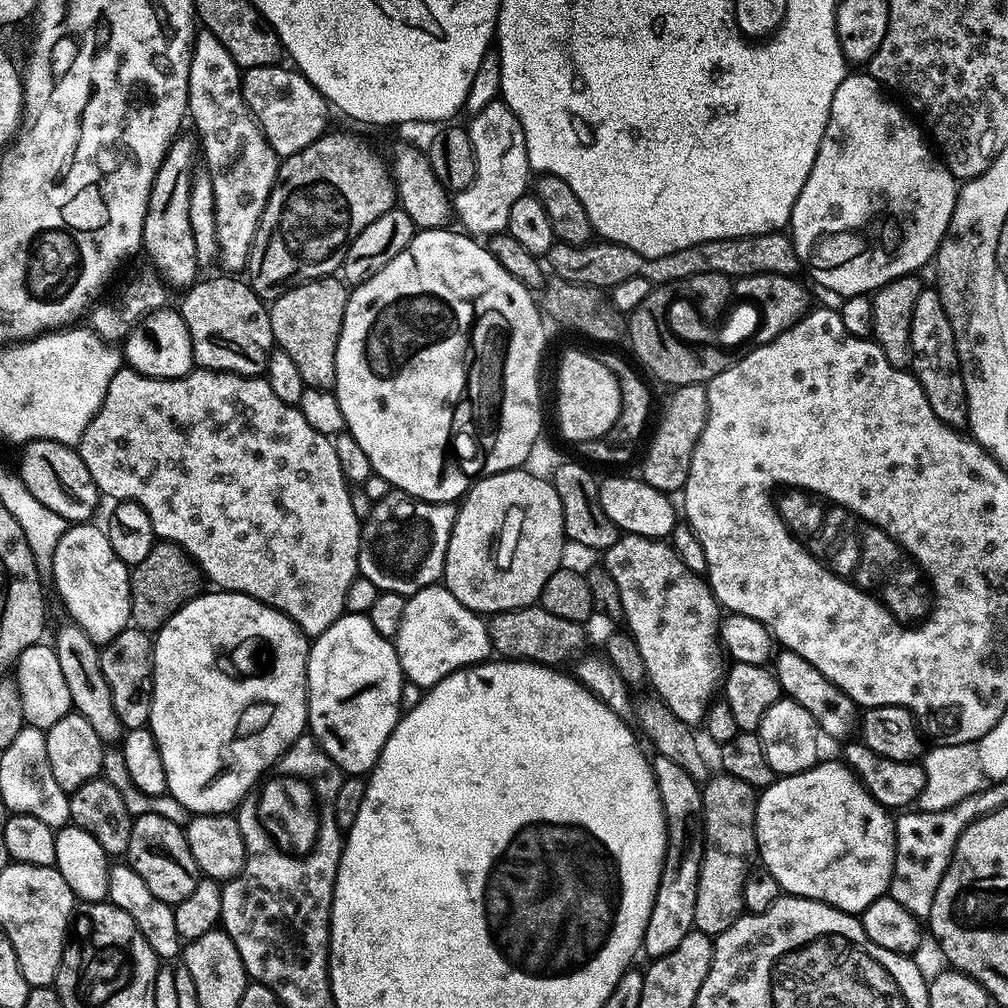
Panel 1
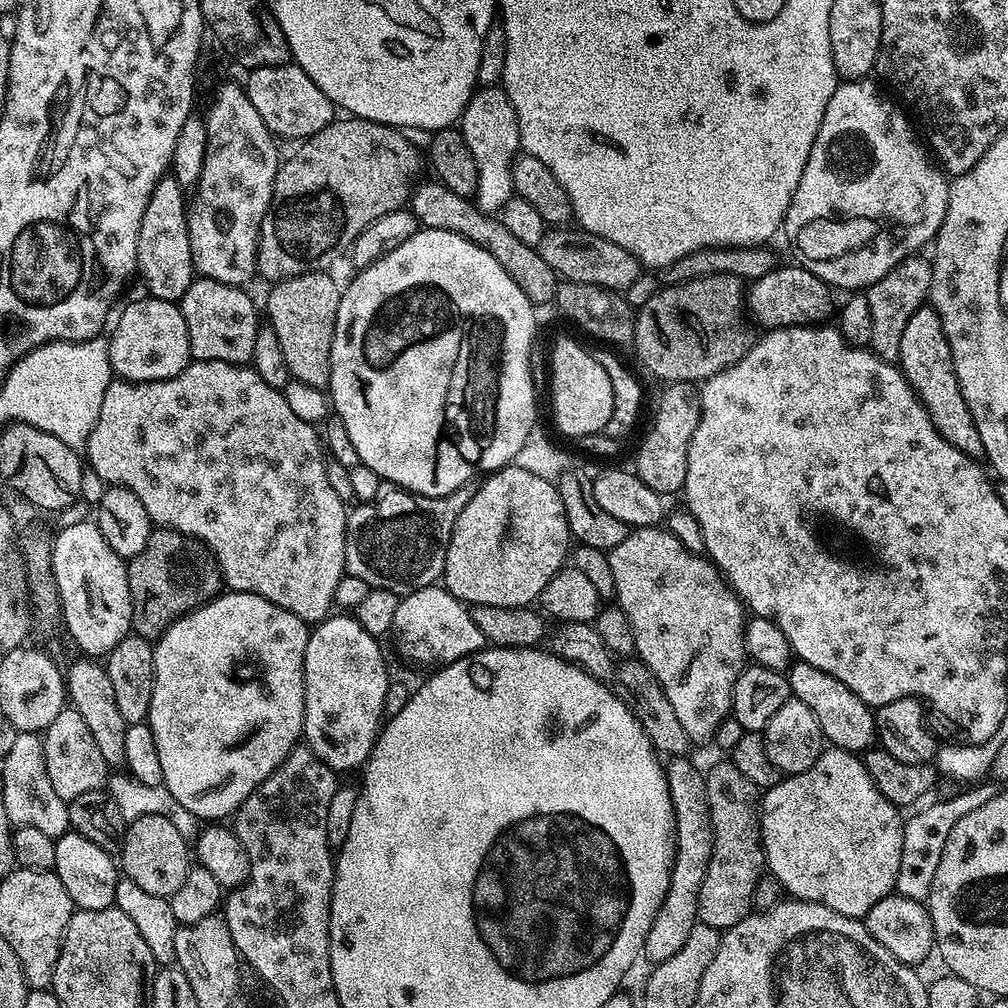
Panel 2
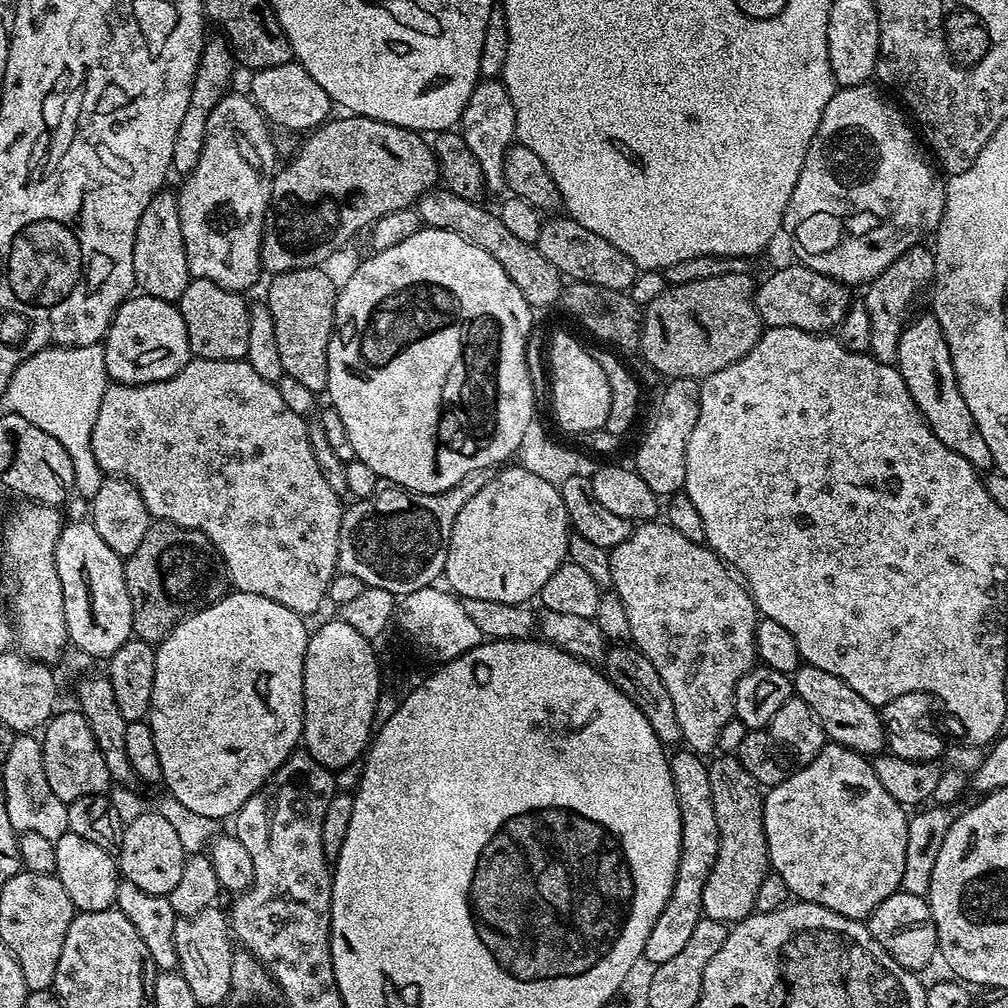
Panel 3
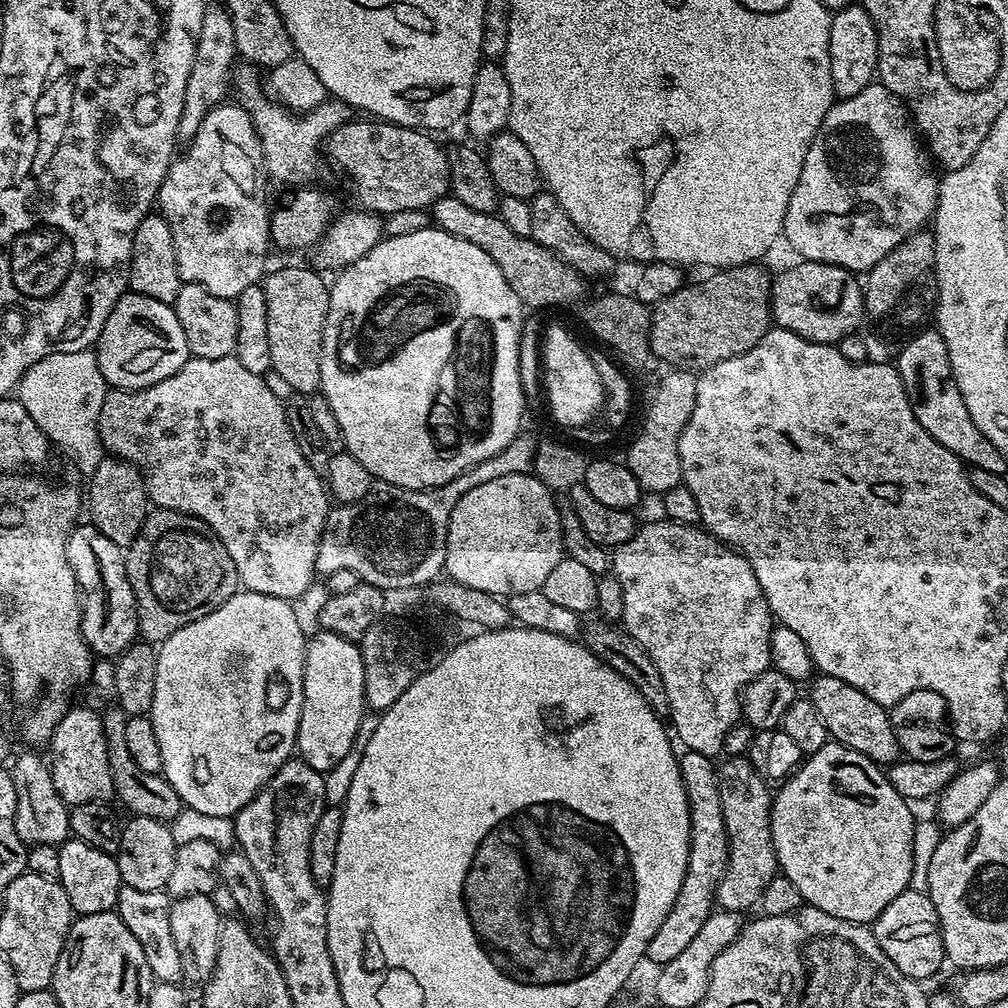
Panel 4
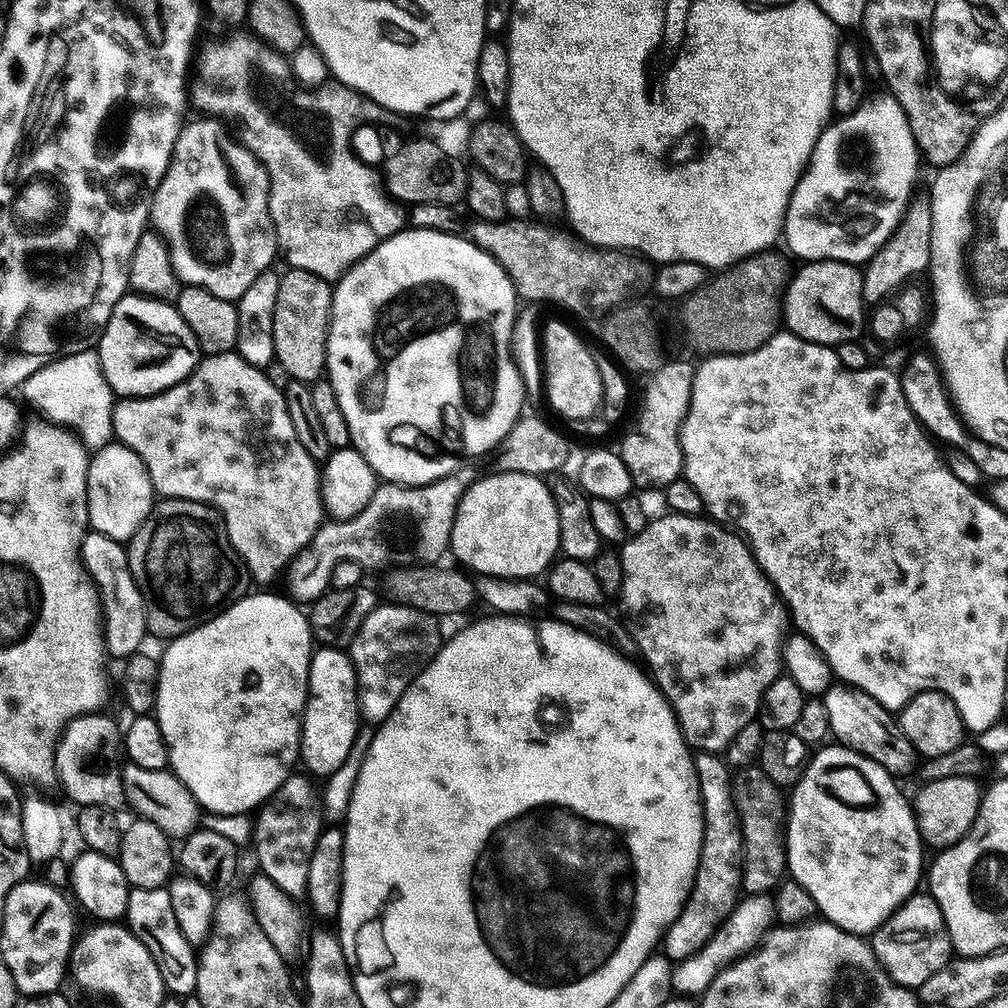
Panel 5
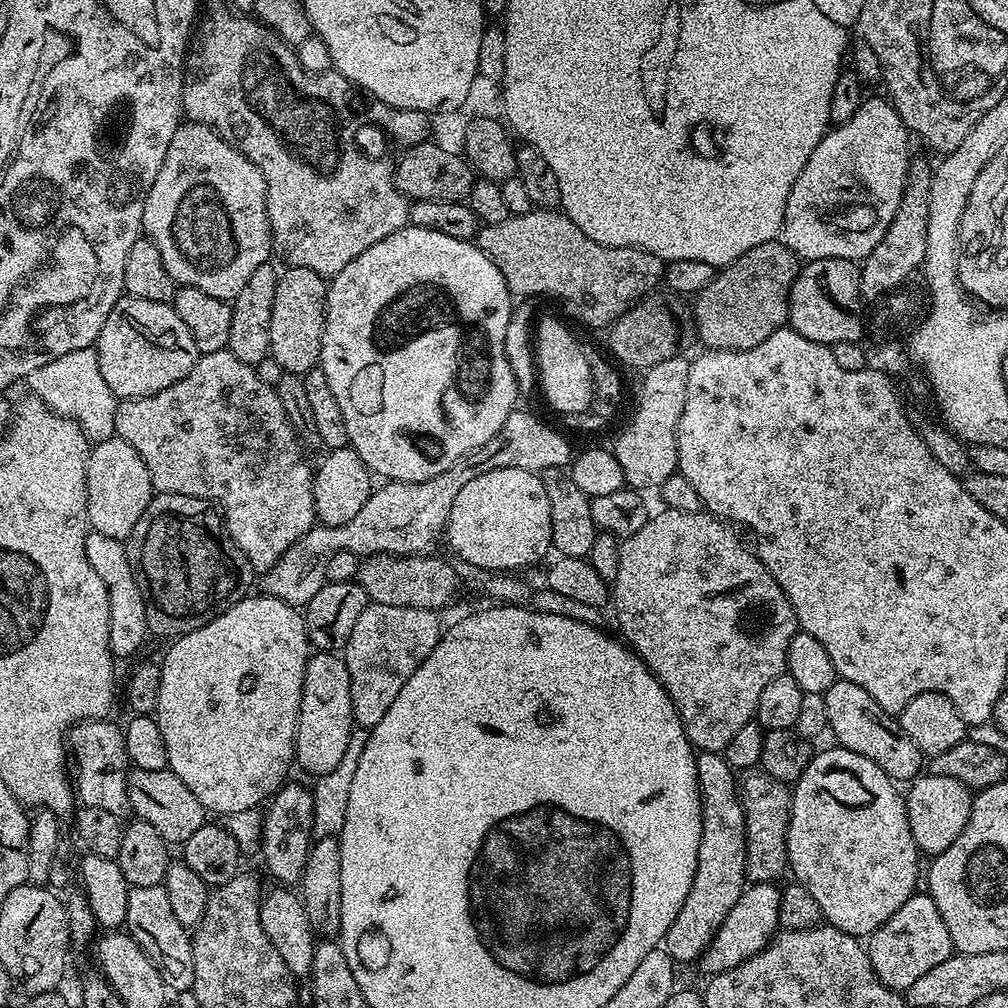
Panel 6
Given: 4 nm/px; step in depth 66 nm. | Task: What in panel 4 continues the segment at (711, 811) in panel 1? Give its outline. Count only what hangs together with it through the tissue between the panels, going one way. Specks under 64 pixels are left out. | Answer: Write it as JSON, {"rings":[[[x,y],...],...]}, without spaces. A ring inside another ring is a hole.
{"rings":[[[747,755],[730,756],[719,761],[716,769],[718,782],[718,798],[722,798],[722,820],[726,822],[728,835],[728,865],[718,882],[716,904],[723,911],[747,913],[747,908],[756,908],[761,903],[763,892],[770,885],[771,880],[778,875],[776,851],[772,841],[772,797],[774,795],[769,781],[763,780],[754,770],[754,766]]]}

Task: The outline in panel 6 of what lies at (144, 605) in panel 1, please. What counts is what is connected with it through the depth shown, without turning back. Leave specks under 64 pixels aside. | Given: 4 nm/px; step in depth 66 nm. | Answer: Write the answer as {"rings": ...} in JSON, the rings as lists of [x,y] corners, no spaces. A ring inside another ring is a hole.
{"rings":[[[156,492],[152,500],[146,506],[146,510],[142,514],[142,518],[138,518],[138,522],[134,526],[134,530],[128,536],[126,541],[126,551],[128,553],[128,561],[132,567],[134,578],[140,587],[140,593],[144,599],[146,606],[146,622],[148,623],[148,631],[153,637],[155,636],[172,636],[171,638],[179,638],[185,636],[187,632],[198,630],[202,626],[206,626],[214,618],[218,618],[226,610],[230,610],[238,601],[245,599],[249,595],[248,587],[252,584],[252,575],[254,569],[252,563],[248,560],[248,555],[236,545],[234,538],[228,532],[228,525],[224,523],[221,513],[207,500],[199,500],[196,496],[187,496],[186,494],[174,494],[173,492]]]}

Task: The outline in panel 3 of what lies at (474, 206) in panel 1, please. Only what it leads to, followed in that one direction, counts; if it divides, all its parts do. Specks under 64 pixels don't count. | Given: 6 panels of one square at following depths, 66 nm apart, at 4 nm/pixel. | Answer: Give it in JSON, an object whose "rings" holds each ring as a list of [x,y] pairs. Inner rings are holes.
{"rings":[[[484,78],[477,83],[476,89],[470,94],[470,102],[466,102],[464,112],[460,116],[458,128],[466,146],[474,150],[474,158],[478,158],[482,166],[487,191],[501,191],[504,188],[504,159],[516,140],[514,102],[510,102],[510,94],[503,79]]]}

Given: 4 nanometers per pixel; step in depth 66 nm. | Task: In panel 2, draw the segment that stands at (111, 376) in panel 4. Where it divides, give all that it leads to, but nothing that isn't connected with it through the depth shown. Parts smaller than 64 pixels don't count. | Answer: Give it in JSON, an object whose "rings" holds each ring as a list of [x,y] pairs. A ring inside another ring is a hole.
{"rings":[[[143,298],[128,304],[116,320],[116,329],[108,340],[112,371],[117,377],[133,382],[169,380],[190,363],[188,331],[179,303]]]}

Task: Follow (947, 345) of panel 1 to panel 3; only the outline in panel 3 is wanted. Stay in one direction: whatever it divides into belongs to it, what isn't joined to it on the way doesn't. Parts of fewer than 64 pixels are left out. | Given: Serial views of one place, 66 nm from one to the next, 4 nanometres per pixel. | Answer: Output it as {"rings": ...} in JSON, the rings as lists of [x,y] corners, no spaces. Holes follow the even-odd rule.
{"rings":[[[925,314],[914,320],[905,323],[894,365],[906,382],[906,390],[910,390],[910,398],[914,398],[924,421],[930,430],[934,430],[942,446],[954,450],[954,454],[962,454],[962,458],[977,470],[991,469],[990,446],[986,446],[986,438],[982,438],[982,430],[978,430],[978,422],[974,422],[974,414],[970,414],[970,406],[966,406],[966,398],[962,398],[954,374],[954,362],[950,358],[950,346],[946,346],[938,318]]]}

